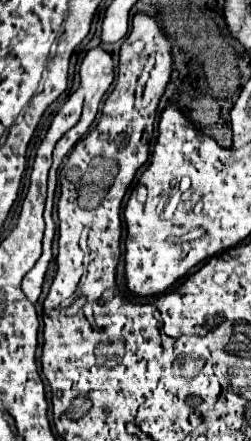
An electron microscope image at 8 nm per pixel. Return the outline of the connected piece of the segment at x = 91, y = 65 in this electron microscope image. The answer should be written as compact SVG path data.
M95 47L85 55L79 73L81 73L81 87L85 89L83 115L81 115L81 121L77 123L77 127L67 131L59 139L59 143L55 147L55 155L69 155L73 145L87 133L87 129L95 121L99 103L115 79L113 59L105 49Z

